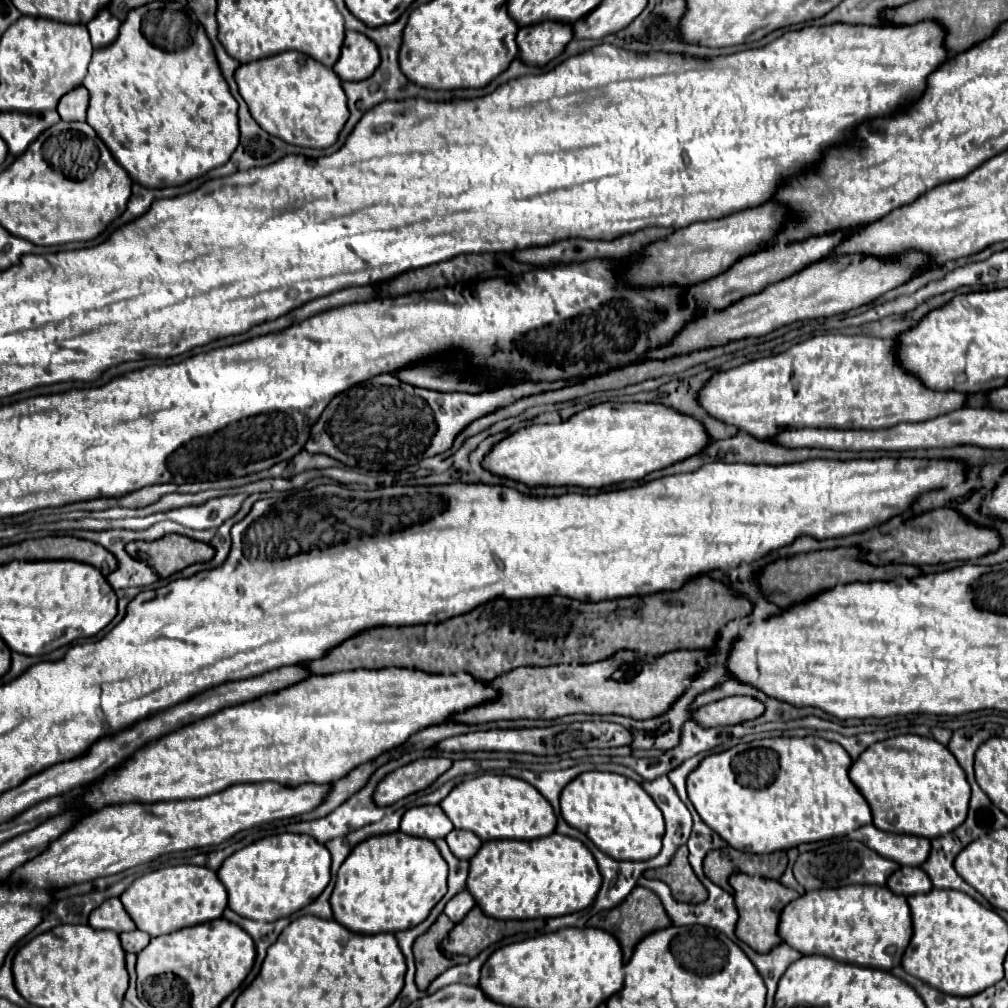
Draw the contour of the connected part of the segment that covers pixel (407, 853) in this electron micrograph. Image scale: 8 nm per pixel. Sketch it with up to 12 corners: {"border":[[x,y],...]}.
{"border":[[366,838],[338,870],[334,920],[412,928],[442,900],[432,840]]}

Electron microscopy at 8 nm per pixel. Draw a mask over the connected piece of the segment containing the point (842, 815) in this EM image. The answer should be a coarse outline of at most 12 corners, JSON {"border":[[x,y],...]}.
{"border":[[768,737],[686,788],[732,848],[772,854],[872,824],[848,752]]}

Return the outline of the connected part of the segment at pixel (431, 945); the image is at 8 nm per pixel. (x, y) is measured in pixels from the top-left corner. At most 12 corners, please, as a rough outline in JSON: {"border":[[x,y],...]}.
{"border":[[444,914],[414,942],[416,986],[428,984],[468,956],[440,952],[452,930]]}

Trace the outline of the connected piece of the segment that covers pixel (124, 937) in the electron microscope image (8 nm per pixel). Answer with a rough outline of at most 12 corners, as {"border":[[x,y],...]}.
{"border":[[142,930],[122,932],[124,952],[138,954],[150,942]]}

